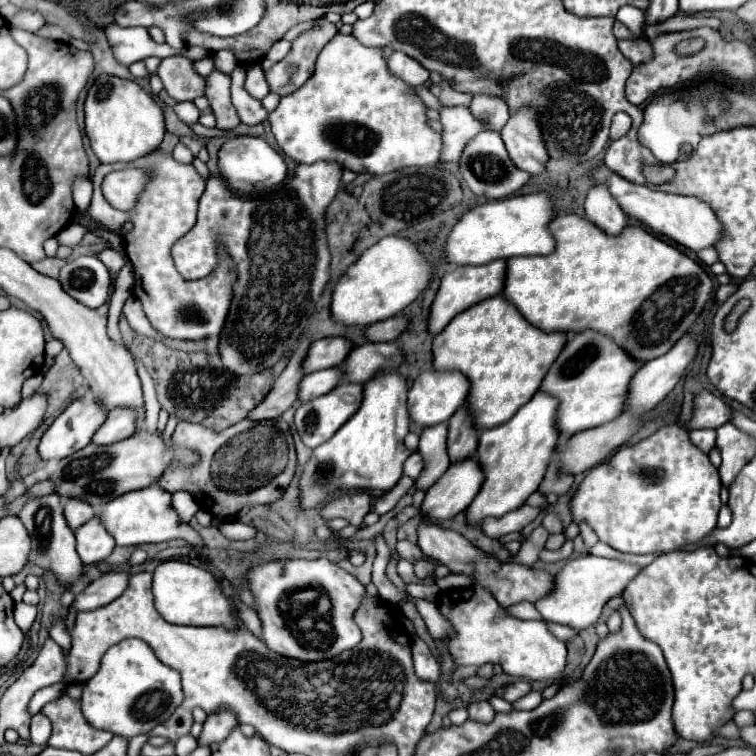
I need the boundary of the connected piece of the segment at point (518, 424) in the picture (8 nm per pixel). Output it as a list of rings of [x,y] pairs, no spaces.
[[[538,391],[508,423],[494,427],[494,431],[480,433],[476,461],[484,473],[484,483],[466,509],[468,525],[480,527],[486,517],[504,517],[506,513],[520,509],[538,489],[558,443],[558,431],[554,427],[556,407],[558,401],[554,397]]]

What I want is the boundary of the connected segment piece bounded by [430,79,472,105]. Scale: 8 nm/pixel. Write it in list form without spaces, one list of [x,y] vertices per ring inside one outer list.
[[[440,79],[438,85],[430,85],[430,91],[444,103],[444,105],[470,105],[472,95],[470,93],[460,93],[456,91],[450,81]]]

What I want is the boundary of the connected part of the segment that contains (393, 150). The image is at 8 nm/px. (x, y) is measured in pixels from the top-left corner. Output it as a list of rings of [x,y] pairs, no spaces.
[[[338,33],[320,51],[312,77],[300,89],[280,99],[280,105],[268,115],[268,121],[280,149],[296,163],[336,161],[354,173],[382,175],[402,167],[436,165],[440,161],[442,137],[428,125],[426,109],[416,89],[388,69],[380,47],[364,47],[354,37]]]

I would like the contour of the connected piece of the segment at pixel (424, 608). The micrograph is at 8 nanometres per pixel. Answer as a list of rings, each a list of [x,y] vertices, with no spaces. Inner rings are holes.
[[[412,599],[430,631],[430,635],[435,640],[450,639],[454,637],[454,629],[446,617],[440,613],[438,605],[434,601],[426,601],[426,599]]]

